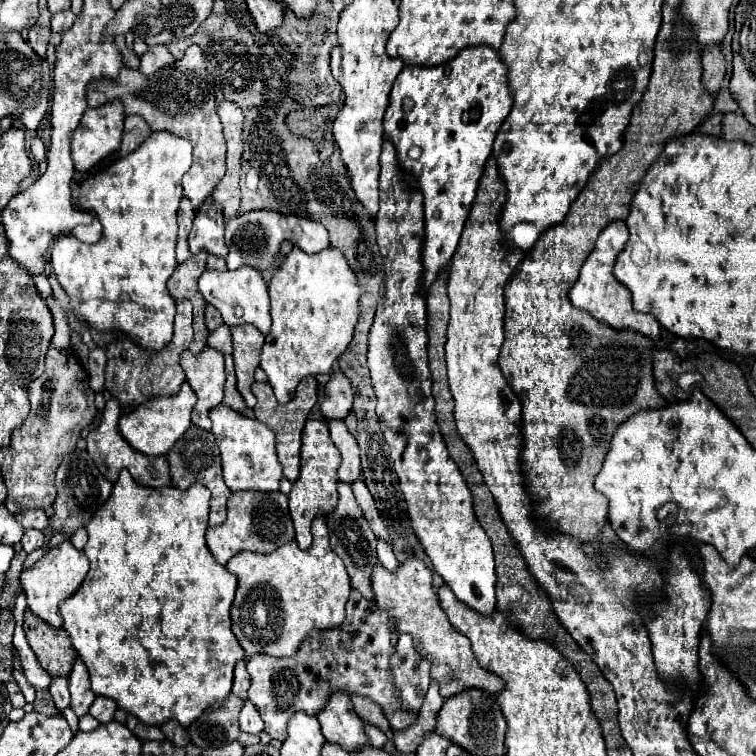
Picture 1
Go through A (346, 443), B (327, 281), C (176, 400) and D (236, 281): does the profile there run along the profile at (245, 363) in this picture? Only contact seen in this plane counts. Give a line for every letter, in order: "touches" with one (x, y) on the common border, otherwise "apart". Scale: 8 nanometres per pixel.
A: apart
B: touches (261, 350)
C: apart
D: touches (249, 324)

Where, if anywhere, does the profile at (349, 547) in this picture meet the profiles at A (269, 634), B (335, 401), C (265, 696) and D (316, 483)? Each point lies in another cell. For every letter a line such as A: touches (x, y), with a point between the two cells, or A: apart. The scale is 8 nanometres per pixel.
A: touches (336, 553)
B: apart
C: touches (363, 594)
D: touches (337, 499)

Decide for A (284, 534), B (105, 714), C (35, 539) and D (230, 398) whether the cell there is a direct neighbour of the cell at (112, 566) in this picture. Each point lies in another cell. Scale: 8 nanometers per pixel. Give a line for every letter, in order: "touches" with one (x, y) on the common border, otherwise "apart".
A: touches (209, 549)
B: touches (108, 697)
C: apart
D: apart

